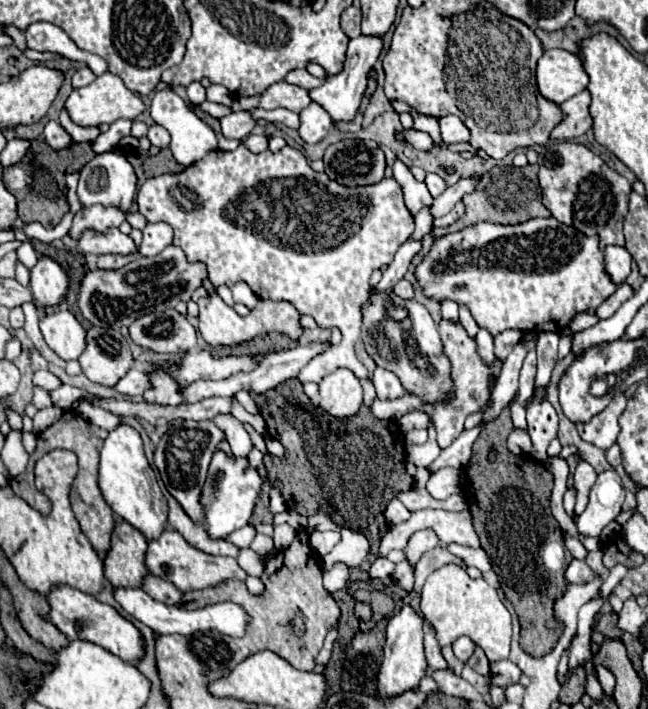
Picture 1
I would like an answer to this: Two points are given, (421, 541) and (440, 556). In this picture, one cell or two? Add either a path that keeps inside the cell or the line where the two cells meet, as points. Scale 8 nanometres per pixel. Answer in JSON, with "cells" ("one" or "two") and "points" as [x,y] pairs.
{"cells":"two","points":[[414,566],[418,563],[418,560],[427,551],[430,551],[432,550],[432,548],[436,548],[436,546],[441,545]]}

